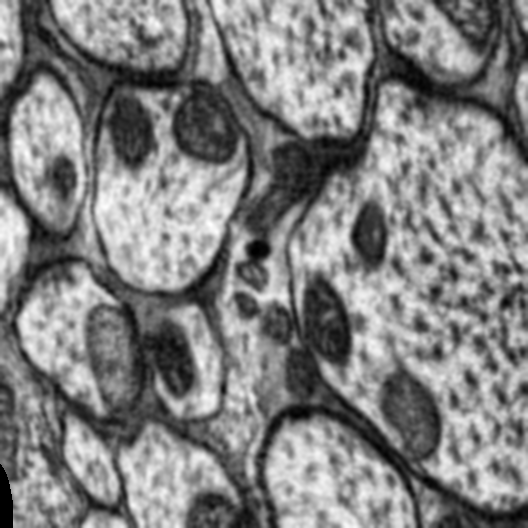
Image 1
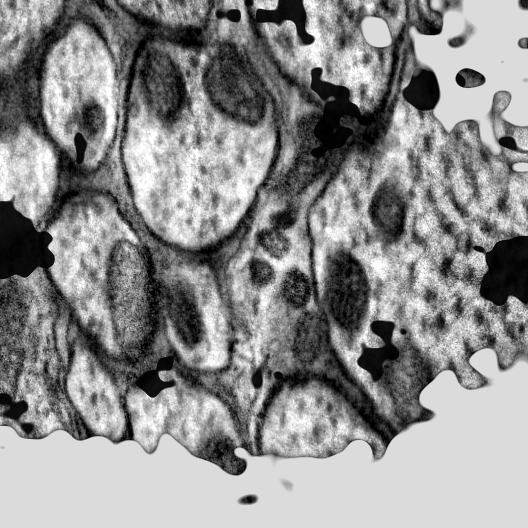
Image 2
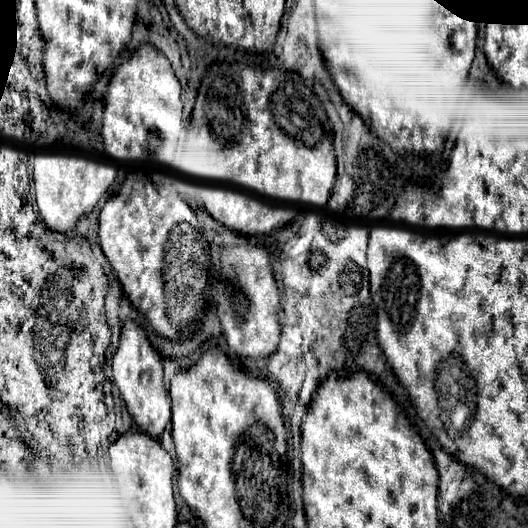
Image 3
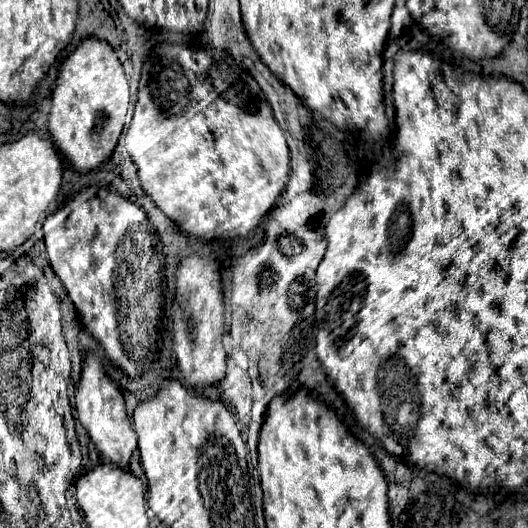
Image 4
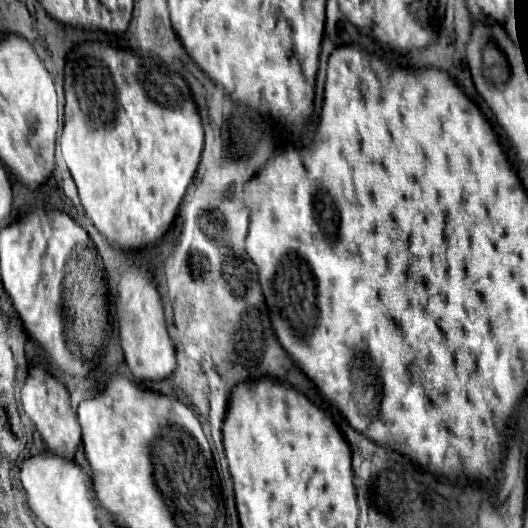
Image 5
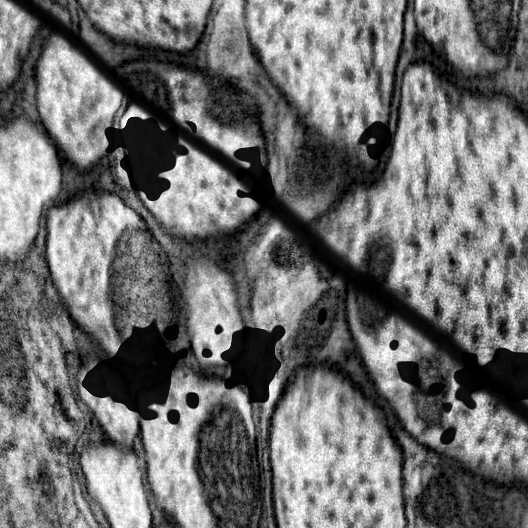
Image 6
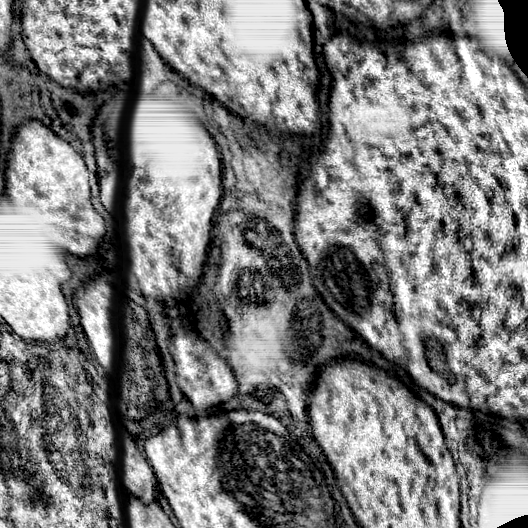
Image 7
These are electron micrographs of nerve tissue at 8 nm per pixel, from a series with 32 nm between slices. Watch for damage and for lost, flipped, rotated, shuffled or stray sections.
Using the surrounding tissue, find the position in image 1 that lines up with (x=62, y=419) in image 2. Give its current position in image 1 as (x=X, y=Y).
(x=64, y=488)

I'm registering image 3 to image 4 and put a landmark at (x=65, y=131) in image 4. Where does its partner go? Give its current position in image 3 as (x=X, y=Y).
(x=119, y=148)

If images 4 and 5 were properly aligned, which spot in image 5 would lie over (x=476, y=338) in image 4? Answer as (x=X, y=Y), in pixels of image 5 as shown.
(x=431, y=326)

